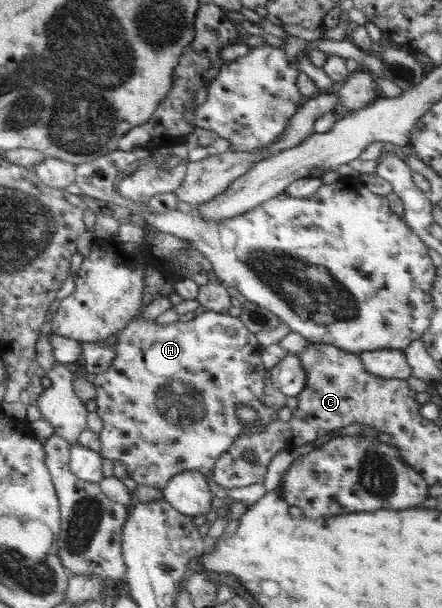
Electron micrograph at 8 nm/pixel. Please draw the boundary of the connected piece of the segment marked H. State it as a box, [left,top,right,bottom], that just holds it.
[94,266,278,508]

